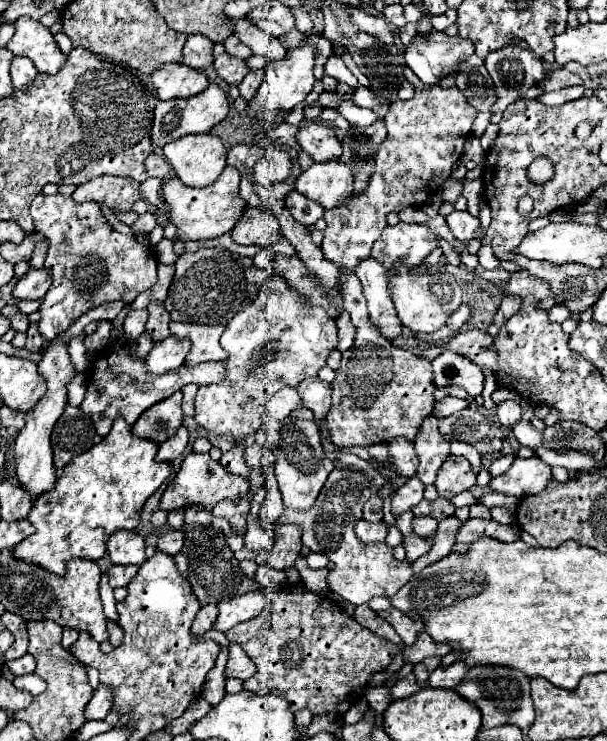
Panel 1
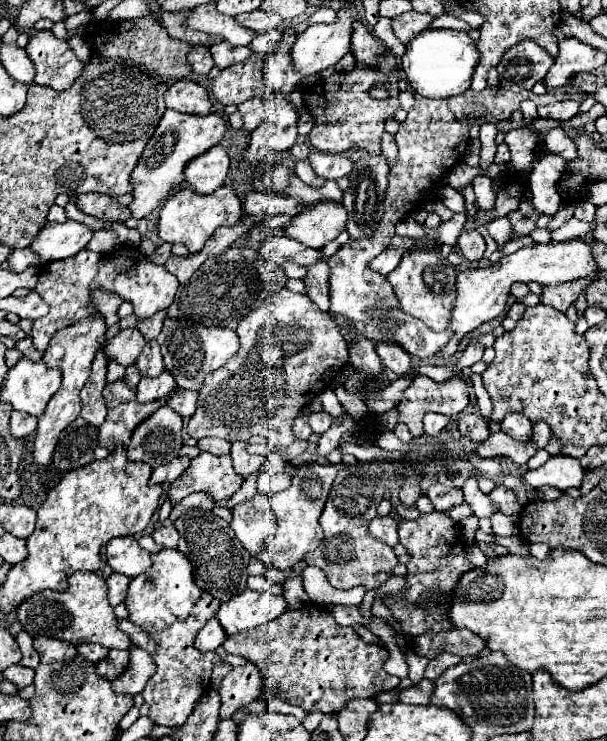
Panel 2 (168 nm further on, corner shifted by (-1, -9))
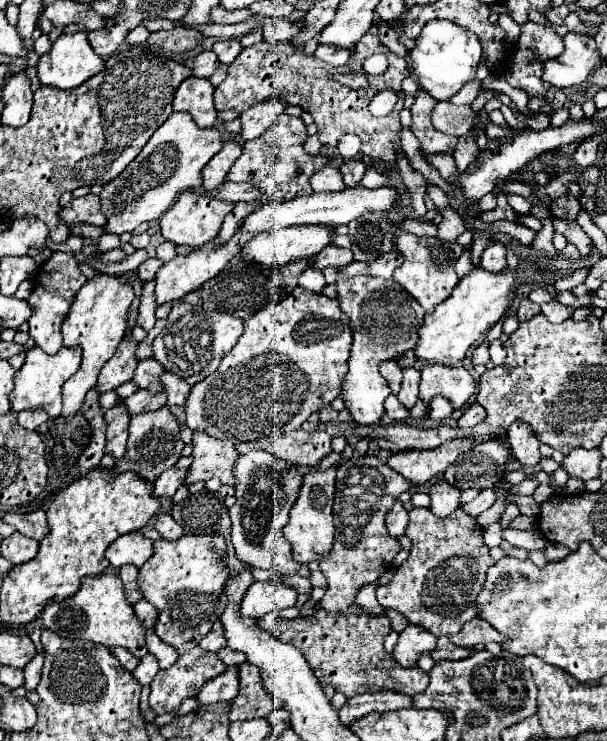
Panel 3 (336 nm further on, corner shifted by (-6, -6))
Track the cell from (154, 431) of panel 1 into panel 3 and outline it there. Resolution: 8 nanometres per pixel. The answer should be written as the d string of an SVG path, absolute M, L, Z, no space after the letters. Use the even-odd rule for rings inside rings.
M167 408L137 414L131 418L131 424L129 424L127 452L121 460L115 462L113 472L135 472L139 478L147 482L155 482L163 470L175 466L175 462L181 458L183 446L185 444L179 438L179 422Z

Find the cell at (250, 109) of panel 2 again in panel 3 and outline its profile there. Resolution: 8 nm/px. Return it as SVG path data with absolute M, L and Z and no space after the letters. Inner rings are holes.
M267 100L267 102L259 102L255 106L251 106L249 110L245 110L241 114L241 122L243 122L243 140L253 140L259 138L285 110L283 102L275 102L275 100Z

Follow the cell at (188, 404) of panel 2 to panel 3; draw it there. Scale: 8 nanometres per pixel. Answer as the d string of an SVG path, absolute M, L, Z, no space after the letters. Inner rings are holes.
M163 372L159 380L167 392L167 406L183 406L191 386L181 376L171 374L171 372Z

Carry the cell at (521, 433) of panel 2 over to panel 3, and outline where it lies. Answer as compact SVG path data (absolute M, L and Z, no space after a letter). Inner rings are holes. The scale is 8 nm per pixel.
M515 422L509 428L509 436L507 442L513 450L513 456L523 464L523 466L537 466L541 460L539 454L539 440L535 438L535 434L531 432L531 428L525 422Z

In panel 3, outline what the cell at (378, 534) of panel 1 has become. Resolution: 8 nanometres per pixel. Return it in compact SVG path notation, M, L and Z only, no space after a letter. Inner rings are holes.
M397 500L397 504L387 512L387 530L389 530L389 534L395 536L395 538L399 538L401 534L405 534L407 522L409 522L407 510L405 510L403 504Z

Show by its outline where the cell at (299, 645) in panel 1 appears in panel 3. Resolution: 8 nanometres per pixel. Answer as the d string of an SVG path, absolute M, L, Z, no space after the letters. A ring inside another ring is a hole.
M357 604L343 612L327 612L319 608L313 616L293 620L275 618L273 614L269 614L259 620L259 626L277 636L281 642L299 648L317 680L321 684L333 684L335 690L345 694L347 698L355 694L385 690L415 696L423 692L429 684L427 672L423 672L421 668L401 668L395 662L395 658L389 652L385 652L383 640L391 632L389 618L385 614L371 616L365 608Z

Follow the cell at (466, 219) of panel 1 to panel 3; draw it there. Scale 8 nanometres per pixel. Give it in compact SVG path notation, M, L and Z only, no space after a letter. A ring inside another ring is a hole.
M495 242L491 246L485 248L483 256L481 256L481 268L487 272L503 272L507 268L507 260L505 260L505 252L507 248L501 242Z

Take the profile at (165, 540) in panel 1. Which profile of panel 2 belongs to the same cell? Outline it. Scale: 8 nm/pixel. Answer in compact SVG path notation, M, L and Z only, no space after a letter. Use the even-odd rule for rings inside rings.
M170 525L170 527L158 527L158 529L154 529L152 539L154 539L160 547L176 549L176 545L178 545L178 531L176 531L172 525Z

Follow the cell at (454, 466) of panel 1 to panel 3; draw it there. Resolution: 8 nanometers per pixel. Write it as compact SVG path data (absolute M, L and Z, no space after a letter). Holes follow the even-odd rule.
M437 482L429 488L429 496L431 496L431 506L429 510L439 516L439 518L445 518L449 516L451 512L455 512L459 508L459 488L447 484L447 482Z

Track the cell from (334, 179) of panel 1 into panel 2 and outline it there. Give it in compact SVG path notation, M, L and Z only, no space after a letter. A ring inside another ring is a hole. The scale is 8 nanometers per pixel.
M332 199L318 201L318 207L302 211L290 225L286 225L286 235L304 243L312 249L322 249L326 243L334 241L340 231L346 229L348 211L342 203Z

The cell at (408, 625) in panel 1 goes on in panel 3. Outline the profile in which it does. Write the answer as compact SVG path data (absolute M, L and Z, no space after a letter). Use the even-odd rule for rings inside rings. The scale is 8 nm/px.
M413 508L409 512L409 524L405 534L411 538L413 548L409 558L395 570L389 584L377 588L377 600L383 608L399 610L409 622L423 626L435 636L453 636L459 634L465 622L477 616L477 594L483 588L483 580L487 578L487 568L495 564L489 554L489 548L483 542L483 528L477 524L473 516L467 516L463 510L455 510L447 518L437 518L429 508Z

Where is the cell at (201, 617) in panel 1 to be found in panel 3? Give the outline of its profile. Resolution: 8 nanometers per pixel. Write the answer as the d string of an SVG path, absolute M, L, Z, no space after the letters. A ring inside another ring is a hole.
M219 620L213 624L211 632L201 640L199 646L203 650L207 650L207 652L217 652L217 650L221 650L221 648L227 646L227 640L225 640L225 634L223 634L223 628L221 628Z

